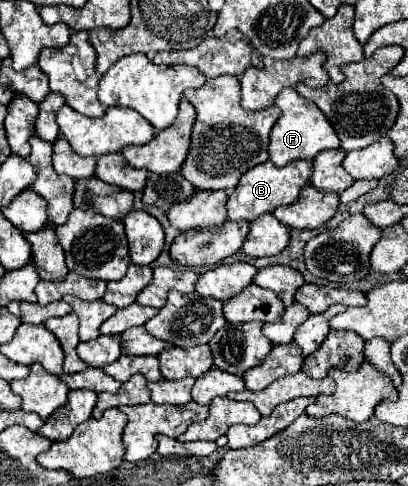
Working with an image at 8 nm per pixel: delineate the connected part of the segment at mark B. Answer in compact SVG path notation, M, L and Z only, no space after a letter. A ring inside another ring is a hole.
M270 160L260 166L254 166L246 174L242 174L236 190L228 198L228 220L246 220L254 222L264 212L274 212L278 206L294 204L300 198L300 190L310 184L312 176L312 162L308 160L294 160L284 168L276 168Z

